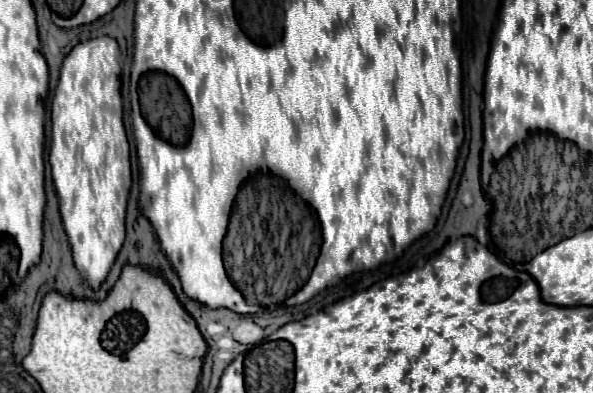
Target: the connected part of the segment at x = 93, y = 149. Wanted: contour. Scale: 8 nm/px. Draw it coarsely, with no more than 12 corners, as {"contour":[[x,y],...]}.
{"contour":[[79,43],[51,105],[49,165],[91,289],[131,187],[119,45]]}

